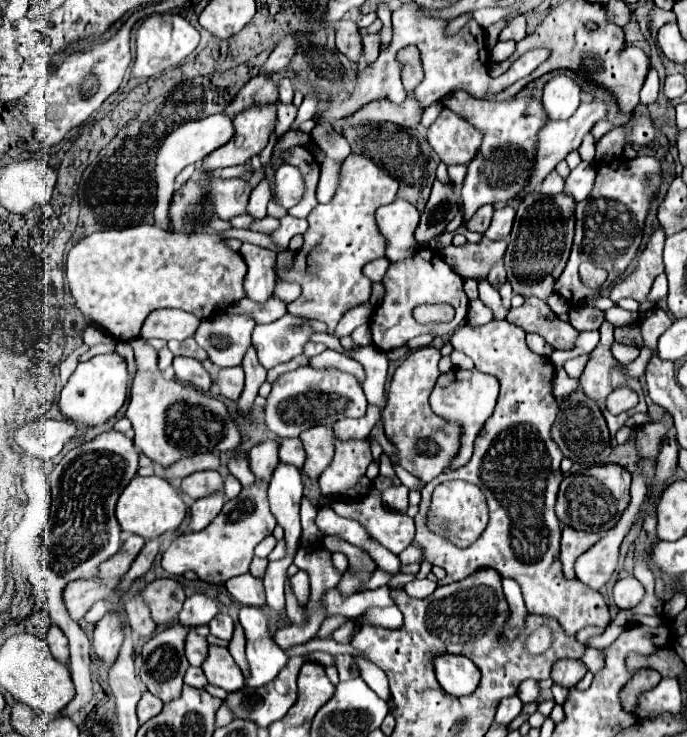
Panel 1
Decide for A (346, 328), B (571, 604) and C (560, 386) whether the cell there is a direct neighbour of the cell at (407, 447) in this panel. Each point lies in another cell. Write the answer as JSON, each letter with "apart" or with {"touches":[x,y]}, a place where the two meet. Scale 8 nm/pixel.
{"A":"apart","B":{"touches":[436,476]},"C":"apart"}

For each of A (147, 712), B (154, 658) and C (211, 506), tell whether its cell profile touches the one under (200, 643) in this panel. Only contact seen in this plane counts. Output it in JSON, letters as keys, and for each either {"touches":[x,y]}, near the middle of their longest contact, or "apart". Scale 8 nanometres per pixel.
{"A":"apart","B":{"touches":[184,648]},"C":"apart"}

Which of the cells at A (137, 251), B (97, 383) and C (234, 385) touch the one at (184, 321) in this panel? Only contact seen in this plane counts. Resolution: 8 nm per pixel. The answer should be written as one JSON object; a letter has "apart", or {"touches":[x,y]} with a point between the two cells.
{"A":{"touches":[166,308]},"B":"apart","C":"apart"}

